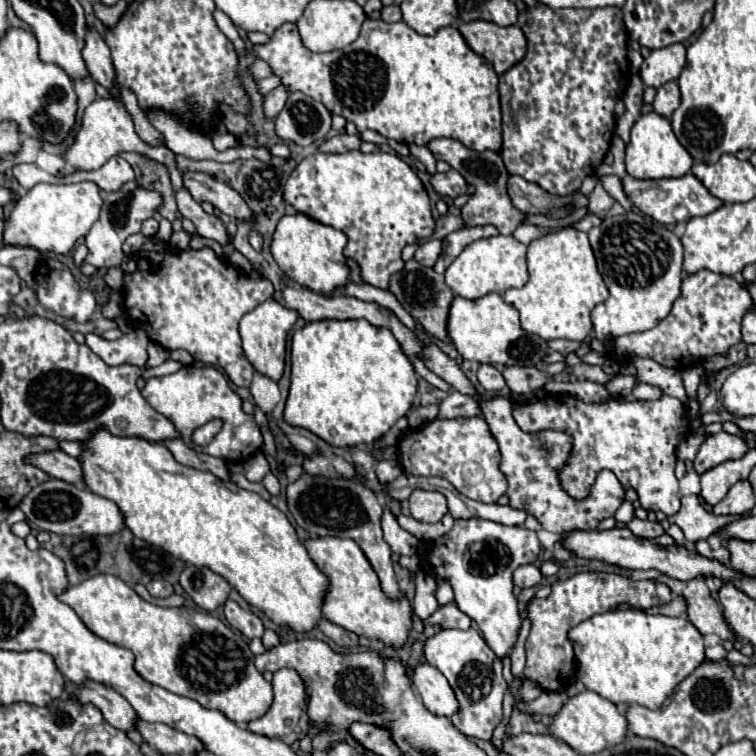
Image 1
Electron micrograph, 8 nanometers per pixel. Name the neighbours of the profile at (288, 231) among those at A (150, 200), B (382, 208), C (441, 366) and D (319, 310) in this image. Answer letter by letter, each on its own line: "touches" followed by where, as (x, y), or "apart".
A: apart
B: touches (328, 225)
C: touches (341, 285)
D: touches (314, 290)

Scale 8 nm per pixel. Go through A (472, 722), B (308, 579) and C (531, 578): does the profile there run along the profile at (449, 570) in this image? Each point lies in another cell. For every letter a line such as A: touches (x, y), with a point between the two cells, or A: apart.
A: touches (489, 646)
B: apart
C: touches (517, 568)

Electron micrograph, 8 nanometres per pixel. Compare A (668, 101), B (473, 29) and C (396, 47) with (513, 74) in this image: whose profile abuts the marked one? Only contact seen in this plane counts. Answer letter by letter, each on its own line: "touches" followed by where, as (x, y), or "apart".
A: apart
B: touches (525, 53)
C: touches (500, 114)

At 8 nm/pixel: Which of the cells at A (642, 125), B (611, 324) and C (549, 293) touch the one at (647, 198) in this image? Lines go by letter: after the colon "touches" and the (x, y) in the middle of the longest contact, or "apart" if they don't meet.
A: touches (658, 178)
B: touches (655, 219)
C: apart

